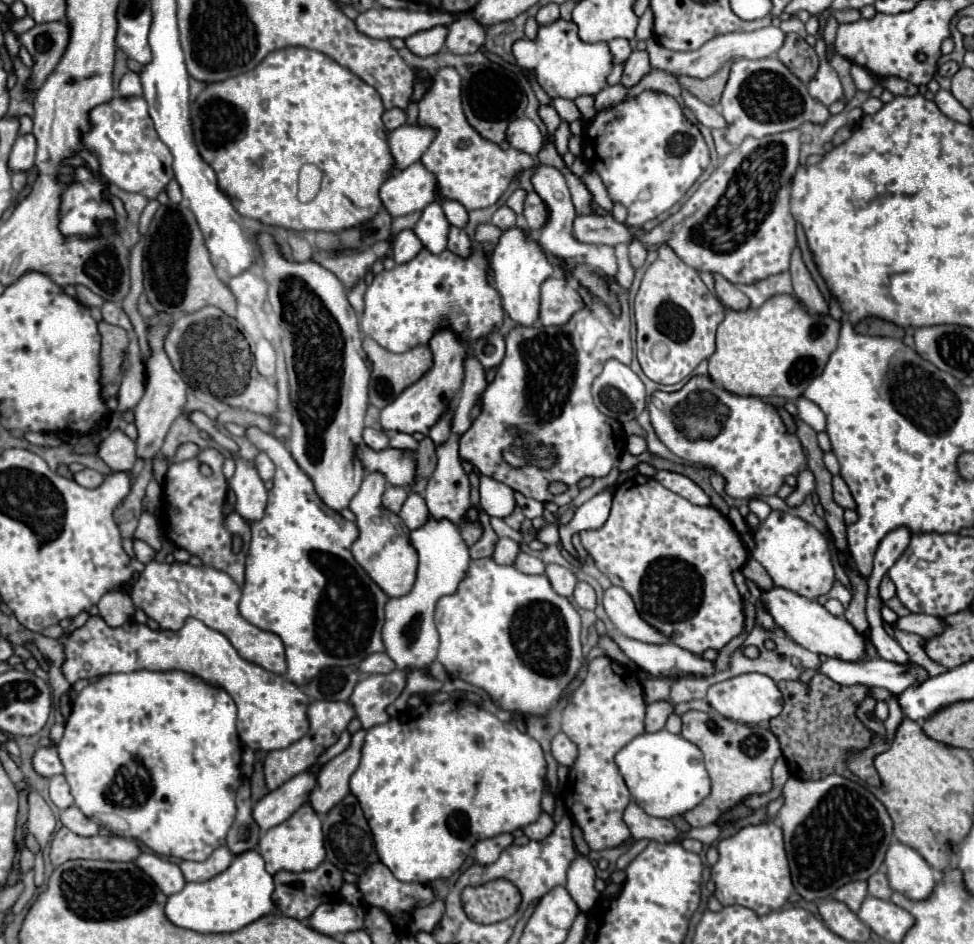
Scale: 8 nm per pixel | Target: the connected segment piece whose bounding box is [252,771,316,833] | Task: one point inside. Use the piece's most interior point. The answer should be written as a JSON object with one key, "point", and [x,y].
{"point":[278,805]}

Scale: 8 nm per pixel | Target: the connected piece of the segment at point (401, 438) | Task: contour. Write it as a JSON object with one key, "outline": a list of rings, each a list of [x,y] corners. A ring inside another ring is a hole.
{"outline":[[[394,431],[390,435],[390,447],[410,447],[410,451],[416,451],[418,449],[418,441],[408,433]]]}

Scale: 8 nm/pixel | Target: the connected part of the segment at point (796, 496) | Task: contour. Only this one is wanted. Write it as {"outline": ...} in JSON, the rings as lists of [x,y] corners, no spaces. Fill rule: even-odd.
{"outline":[[[808,468],[801,471],[797,477],[796,489],[785,499],[787,505],[790,507],[800,505],[809,494],[813,493],[815,484],[815,477]]]}

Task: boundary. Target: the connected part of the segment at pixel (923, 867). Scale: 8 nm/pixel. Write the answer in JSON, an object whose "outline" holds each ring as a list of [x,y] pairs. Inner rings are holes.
{"outline":[[[900,841],[890,843],[884,867],[892,891],[898,891],[910,899],[926,899],[926,895],[930,895],[930,887],[936,883],[922,855]]]}

